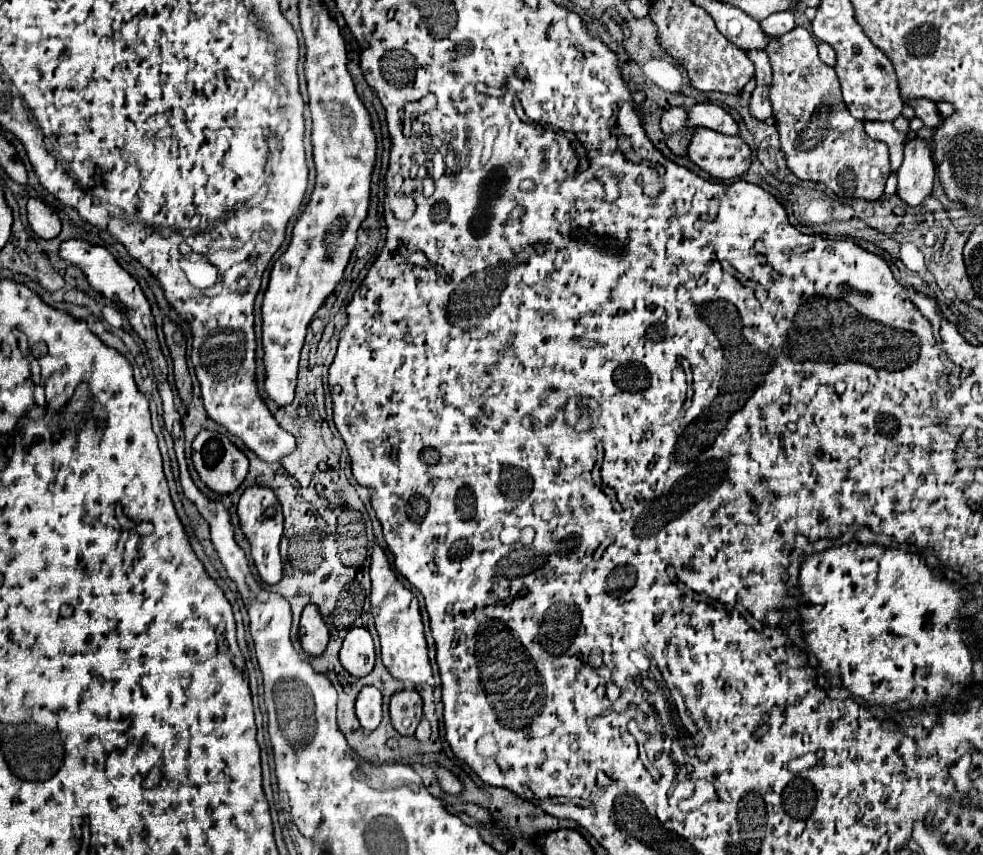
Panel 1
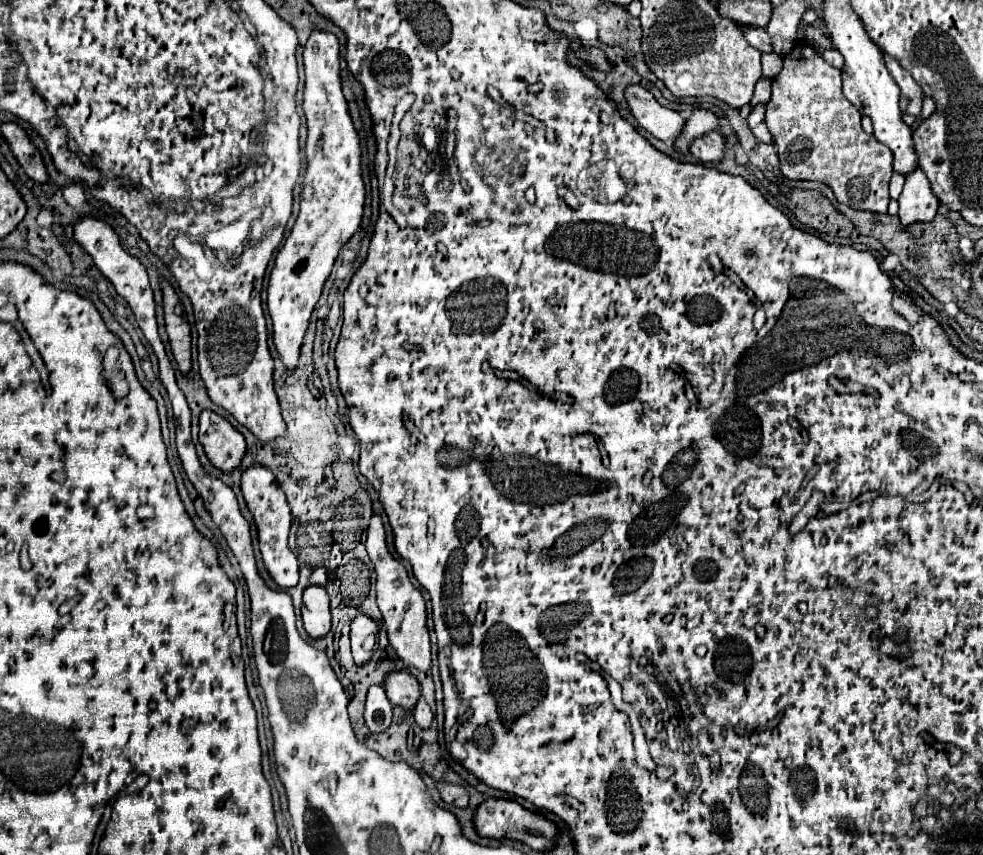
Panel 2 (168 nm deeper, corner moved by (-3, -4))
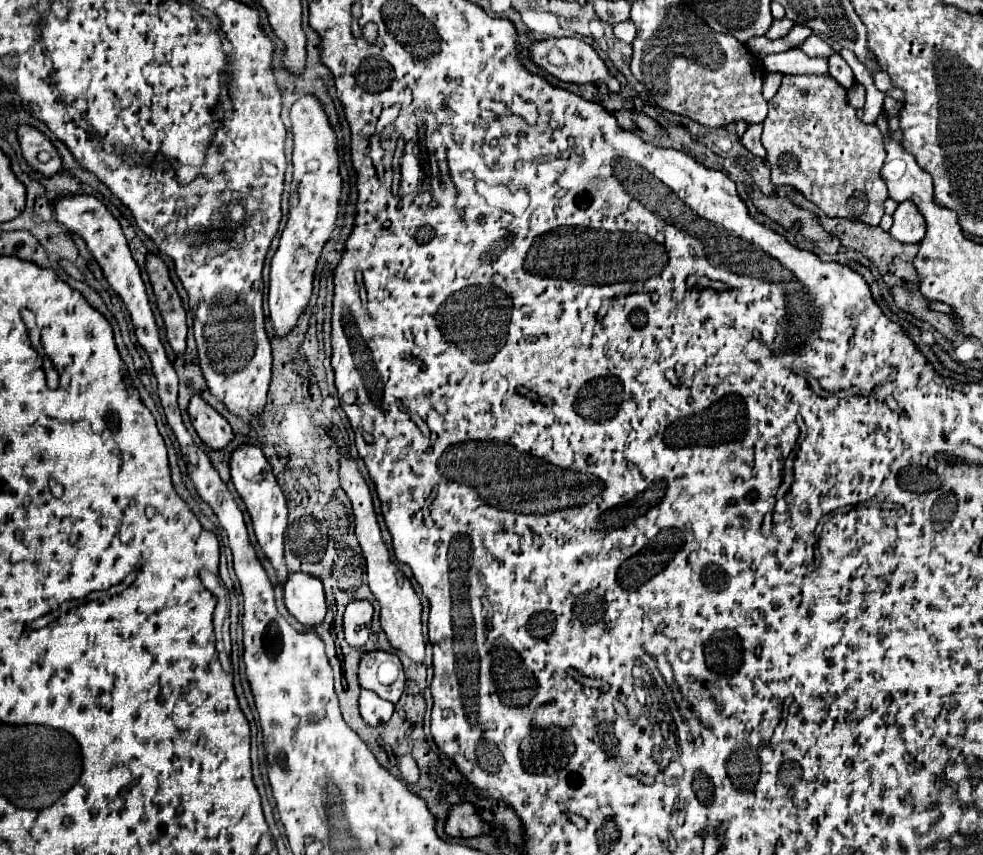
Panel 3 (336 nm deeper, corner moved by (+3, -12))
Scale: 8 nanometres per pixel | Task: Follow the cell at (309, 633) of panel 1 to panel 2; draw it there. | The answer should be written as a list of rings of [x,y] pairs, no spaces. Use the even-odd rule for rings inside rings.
[[[308,586],[302,594],[302,620],[308,636],[320,638],[330,632],[330,598],[322,586]]]

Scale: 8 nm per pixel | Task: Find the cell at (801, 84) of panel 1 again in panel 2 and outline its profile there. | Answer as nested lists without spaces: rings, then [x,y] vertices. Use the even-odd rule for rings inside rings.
[[[796,44],[784,60],[782,72],[772,80],[772,98],[766,104],[766,126],[774,138],[780,158],[780,172],[792,180],[824,182],[832,188],[838,202],[854,208],[884,214],[888,210],[888,182],[892,178],[892,152],[860,126],[860,112],[842,94],[840,70],[830,66],[820,52],[808,44]]]

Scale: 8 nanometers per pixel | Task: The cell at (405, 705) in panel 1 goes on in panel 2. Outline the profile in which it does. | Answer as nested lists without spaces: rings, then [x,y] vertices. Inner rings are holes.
[[[394,670],[394,672],[386,674],[384,676],[384,688],[386,688],[388,698],[394,704],[404,706],[406,710],[414,710],[414,704],[420,696],[420,684],[410,672]]]

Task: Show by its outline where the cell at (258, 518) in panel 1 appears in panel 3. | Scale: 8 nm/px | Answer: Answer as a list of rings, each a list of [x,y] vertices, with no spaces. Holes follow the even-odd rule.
[[[240,446],[232,454],[230,472],[232,472],[232,482],[236,486],[236,492],[240,494],[240,498],[244,500],[244,504],[250,512],[256,540],[258,540],[260,548],[264,550],[266,558],[272,562],[278,584],[284,586],[286,572],[288,572],[286,562],[284,562],[284,532],[286,532],[288,508],[286,508],[286,498],[282,494],[282,488],[278,486],[278,482],[272,474],[272,466],[268,464],[266,456],[262,454],[262,450],[258,446]]]

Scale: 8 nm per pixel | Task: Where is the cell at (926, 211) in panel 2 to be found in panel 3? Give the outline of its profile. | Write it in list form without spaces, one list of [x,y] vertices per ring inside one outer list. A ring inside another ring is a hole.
[[[912,200],[900,202],[894,212],[894,224],[890,228],[890,236],[902,244],[916,244],[926,236],[926,222],[922,212]]]

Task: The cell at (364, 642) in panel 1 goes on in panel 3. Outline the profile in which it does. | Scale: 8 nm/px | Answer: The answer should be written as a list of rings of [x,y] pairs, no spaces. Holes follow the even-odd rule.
[[[354,600],[346,606],[344,612],[344,636],[346,642],[354,648],[362,648],[370,636],[374,608],[366,600]]]

